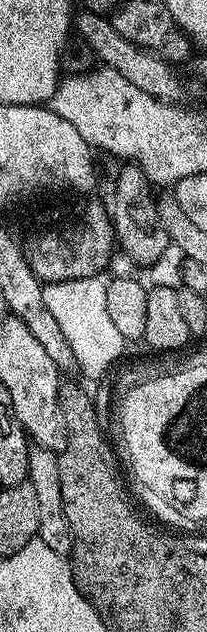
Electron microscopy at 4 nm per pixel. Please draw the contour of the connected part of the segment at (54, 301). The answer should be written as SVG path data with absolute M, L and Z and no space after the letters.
M93 275L72 281L47 283L43 286L44 305L48 305L48 313L60 325L60 333L64 333L64 341L68 343L78 371L90 371L90 375L101 372L106 375L102 367L108 372L123 358L122 350L128 347L128 341L120 337L115 323L108 314L107 280Z

